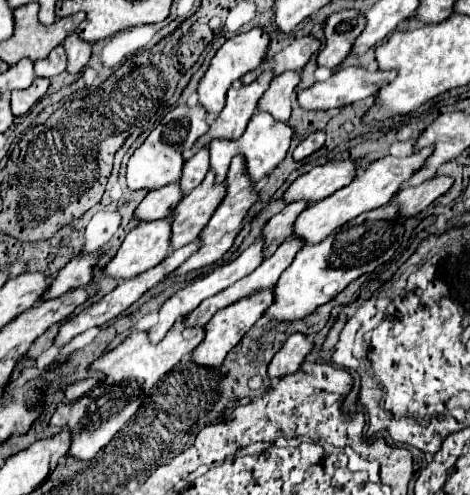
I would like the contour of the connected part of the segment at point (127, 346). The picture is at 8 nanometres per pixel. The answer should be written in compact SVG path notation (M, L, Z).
M178 318L170 332L158 344L152 344L146 332L134 330L120 346L116 346L112 352L106 352L106 356L98 358L92 364L92 370L102 370L100 384L76 402L60 404L50 420L52 426L64 426L72 432L72 446L68 456L80 460L94 458L98 450L102 450L140 408L142 400L148 396L152 386L164 374L168 374L184 356L188 356L202 340L204 328L190 328L184 324L184 318Z

